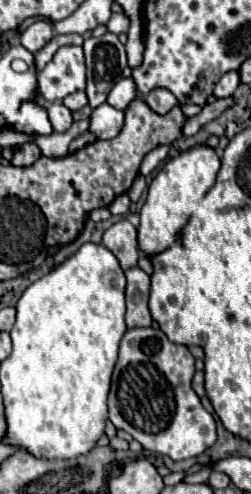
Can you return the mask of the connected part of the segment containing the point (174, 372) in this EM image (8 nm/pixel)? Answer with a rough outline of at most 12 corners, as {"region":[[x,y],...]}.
{"region":[[123,334],[109,420],[171,460],[203,454],[215,420],[187,346]]}

